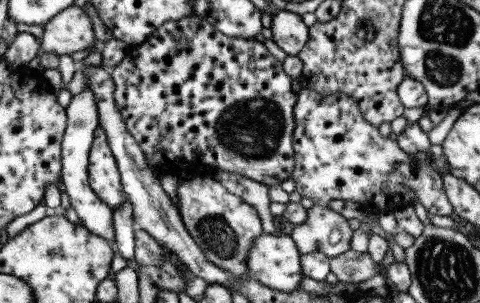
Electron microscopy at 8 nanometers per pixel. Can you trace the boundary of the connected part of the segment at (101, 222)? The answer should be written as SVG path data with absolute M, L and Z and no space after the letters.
M88 83L80 93L70 97L69 104L64 108L66 113L66 129L60 143L60 182L65 187L70 206L73 207L81 225L93 235L104 240L114 239L112 226L112 209L103 203L88 184L88 155L93 140L93 132L98 127L98 113L93 92Z

